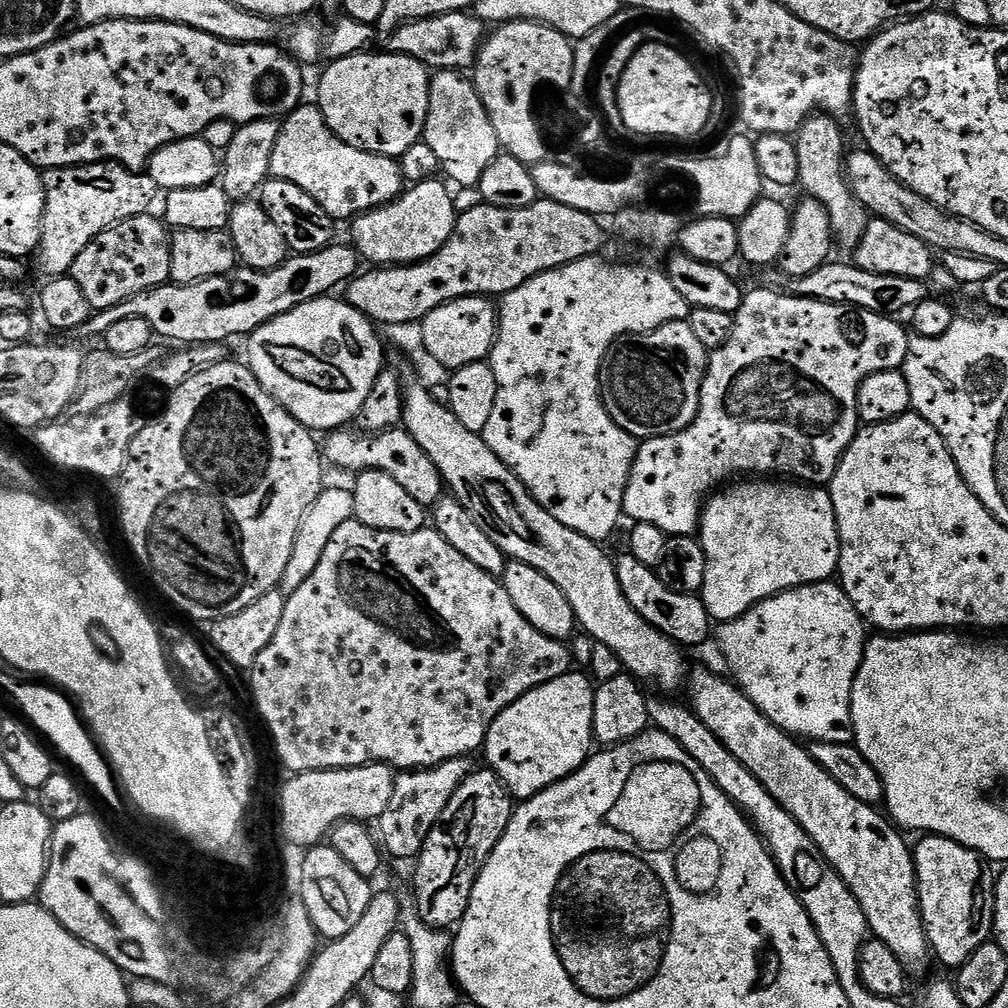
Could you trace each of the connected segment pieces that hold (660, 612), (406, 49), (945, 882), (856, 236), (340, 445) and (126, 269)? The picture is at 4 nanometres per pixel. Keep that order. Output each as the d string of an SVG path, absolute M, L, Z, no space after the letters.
M630 554L620 557L617 555L614 563L622 594L630 602L630 606L634 606L636 613L650 622L650 626L654 626L662 635L669 636L685 649L696 648L707 642L708 631L714 628L714 624L699 595L687 596L670 590L653 569L642 566L642 562L638 562L638 558Z
M471 11L447 12L441 16L412 20L402 25L387 37L387 51L414 58L429 70L468 70L475 65L476 55L486 40L484 31L486 25Z
M925 835L920 845L915 845L916 892L920 895L920 919L928 935L928 947L931 955L936 956L951 970L959 970L968 961L970 954L978 946L989 943L992 930L992 901L994 884L984 877L985 861L980 853L971 852L966 846L948 840L945 836Z
M817 114L804 123L794 139L798 150L799 187L805 188L811 199L819 202L826 210L832 223L832 235L835 243L848 250L854 250L868 221L869 213L858 202L848 184L846 175L846 147L844 148L844 132L840 129L841 121L827 114Z
M397 426L375 434L365 434L363 431L337 430L323 441L322 456L329 465L336 468L345 468L351 474L362 472L385 472L398 482L398 486L406 489L406 494L414 498L414 502L421 504L428 510L435 506L441 496L445 495L446 485L440 477L438 466L430 462L430 454L410 438L403 427Z
M152 214L135 216L98 234L98 238L78 254L70 275L78 282L88 305L96 312L105 312L131 296L169 283L171 249L170 232L163 219L156 217L155 220Z

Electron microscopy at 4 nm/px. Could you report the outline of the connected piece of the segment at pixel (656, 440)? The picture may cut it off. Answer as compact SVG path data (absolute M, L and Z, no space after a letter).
M756 288L753 292L750 290L744 292L744 300L740 304L739 310L734 314L734 330L730 334L730 342L726 342L726 346L722 346L716 352L711 353L708 357L708 369L704 375L702 382L702 390L700 391L700 401L698 402L698 414L694 418L694 422L688 428L683 428L680 432L675 432L669 436L656 436L652 440L645 440L636 449L636 457L634 458L634 466L630 470L630 478L626 482L626 494L624 495L624 510L623 515L629 516L629 521L637 524L649 524L650 526L658 526L658 530L662 530L665 536L671 538L674 536L696 536L700 526L700 514L704 510L704 505L709 499L710 494L715 493L725 482L731 481L733 478L748 478L751 472L757 472L757 477L768 478L773 472L773 477L776 478L791 478L796 482L803 482L808 486L828 486L831 485L834 474L840 465L842 459L848 453L850 442L854 442L857 432L860 431L862 425L860 423L860 415L858 414L858 390L862 386L862 382L866 382L866 378L870 378L870 374L878 374L879 372L895 372L903 369L904 359L908 357L908 337L910 335L909 329L900 325L899 319L890 316L879 316L870 310L862 310L861 308L853 308L850 304L831 304L830 302L822 302L821 300L811 300L810 298L802 298L801 296L789 296L787 291L780 290L775 292L772 288Z

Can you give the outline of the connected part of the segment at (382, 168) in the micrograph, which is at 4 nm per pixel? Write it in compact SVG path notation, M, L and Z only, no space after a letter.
M301 106L283 121L274 154L270 158L270 173L275 179L302 186L302 190L306 190L306 194L310 194L310 198L314 198L314 202L318 202L318 206L322 206L322 210L326 210L326 214L330 214L336 222L348 222L361 212L372 212L383 204L391 204L406 188L399 159L379 156L377 152L367 152L342 142L342 138L338 138L330 130L330 126L324 121L324 115L316 106Z

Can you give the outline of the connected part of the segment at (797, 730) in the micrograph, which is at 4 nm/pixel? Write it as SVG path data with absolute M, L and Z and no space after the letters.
M839 583L807 584L780 592L758 602L746 614L723 621L719 628L720 652L732 671L731 679L770 723L804 742L853 743L852 687L858 666L862 666L866 625Z

